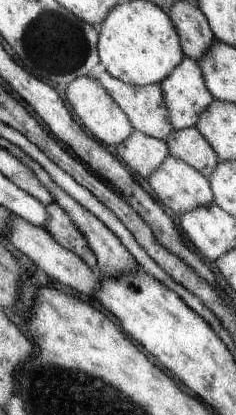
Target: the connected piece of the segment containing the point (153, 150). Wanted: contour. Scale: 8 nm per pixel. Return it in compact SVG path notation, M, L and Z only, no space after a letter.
M135 130L126 141L114 147L119 160L128 168L146 179L154 173L170 155L168 144L164 140Z

